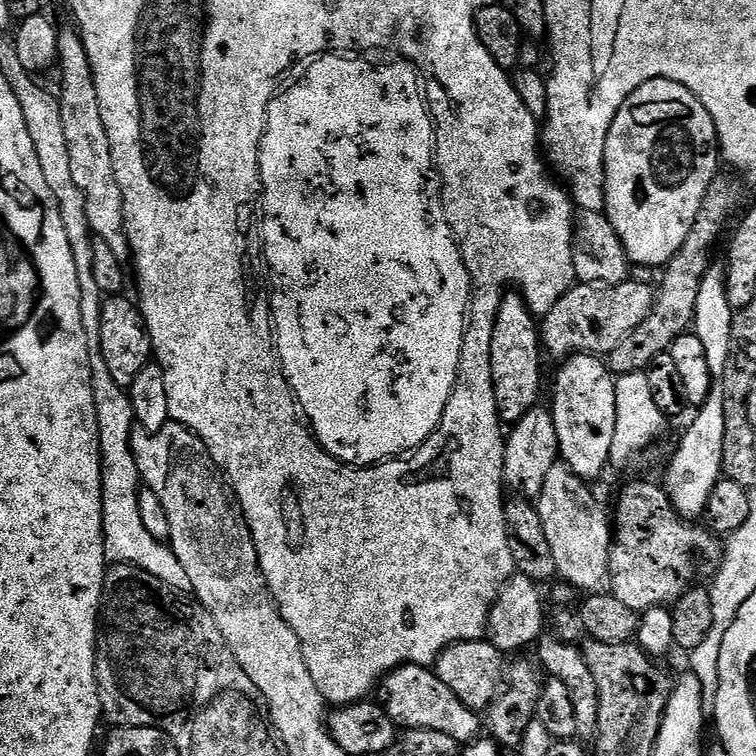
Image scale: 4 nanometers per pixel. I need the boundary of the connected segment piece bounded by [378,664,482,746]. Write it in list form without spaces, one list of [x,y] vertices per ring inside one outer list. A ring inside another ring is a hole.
[[[404,664],[379,685],[378,692],[379,695],[384,695],[384,711],[401,729],[439,730],[442,734],[450,734],[450,738],[454,738],[462,746],[473,743],[481,735],[481,717],[470,711],[462,698],[458,698],[458,694],[454,694],[454,690],[450,690],[450,686],[446,686],[446,682],[442,682],[442,678],[438,678],[431,667]]]

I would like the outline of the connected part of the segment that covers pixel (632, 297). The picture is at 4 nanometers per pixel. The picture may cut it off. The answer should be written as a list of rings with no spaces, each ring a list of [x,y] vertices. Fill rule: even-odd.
[[[629,278],[620,284],[577,283],[539,321],[540,339],[545,353],[559,358],[577,354],[607,357],[656,307],[657,289]]]

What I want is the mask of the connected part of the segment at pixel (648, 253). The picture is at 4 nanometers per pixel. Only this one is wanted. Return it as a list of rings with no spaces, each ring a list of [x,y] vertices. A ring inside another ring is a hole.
[[[651,80],[638,86],[638,90],[626,98],[606,138],[604,212],[633,265],[645,264],[648,268],[659,269],[682,250],[682,242],[686,242],[698,218],[708,187],[721,168],[720,141],[714,122],[706,106],[702,106],[686,86],[669,80]]]

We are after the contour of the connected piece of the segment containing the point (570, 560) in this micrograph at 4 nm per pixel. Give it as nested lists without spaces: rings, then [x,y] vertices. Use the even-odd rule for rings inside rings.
[[[558,462],[550,470],[550,474],[546,474],[546,486],[540,491],[538,499],[535,501],[537,510],[540,512],[542,518],[542,530],[546,530],[546,539],[550,541],[550,550],[554,553],[554,566],[556,567],[556,576],[559,577],[565,585],[571,586],[573,589],[579,590],[579,588],[592,588],[588,590],[596,590],[600,583],[609,579],[610,573],[608,571],[608,563],[610,562],[610,554],[612,553],[612,538],[614,535],[613,525],[610,523],[610,516],[604,513],[602,505],[596,501],[596,496],[591,492],[589,485],[578,474],[571,471],[568,465],[563,462]]]

